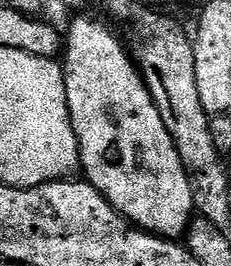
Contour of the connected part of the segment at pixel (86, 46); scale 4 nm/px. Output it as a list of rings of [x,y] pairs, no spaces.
[[[79,16],[79,19],[71,26],[71,31],[65,34],[65,54],[67,50],[67,62],[62,63],[63,75],[65,76],[65,88],[67,89],[67,103],[69,104],[69,112],[71,113],[71,123],[73,124],[73,132],[79,141],[79,161],[81,170],[86,181],[90,182],[93,188],[97,188],[97,192],[101,194],[107,203],[121,215],[127,219],[133,226],[145,230],[149,234],[155,234],[158,238],[170,238],[179,240],[186,235],[188,226],[193,221],[193,215],[196,213],[195,201],[193,200],[193,188],[189,184],[189,178],[185,172],[185,168],[181,164],[181,156],[177,152],[177,148],[173,144],[173,138],[169,136],[169,128],[165,128],[165,120],[161,120],[161,112],[157,112],[157,104],[151,98],[151,93],[147,90],[147,85],[143,82],[143,78],[139,75],[139,67],[135,64],[135,59],[123,47],[123,42],[106,26],[103,22],[94,22],[91,18],[83,18],[87,16]]]

